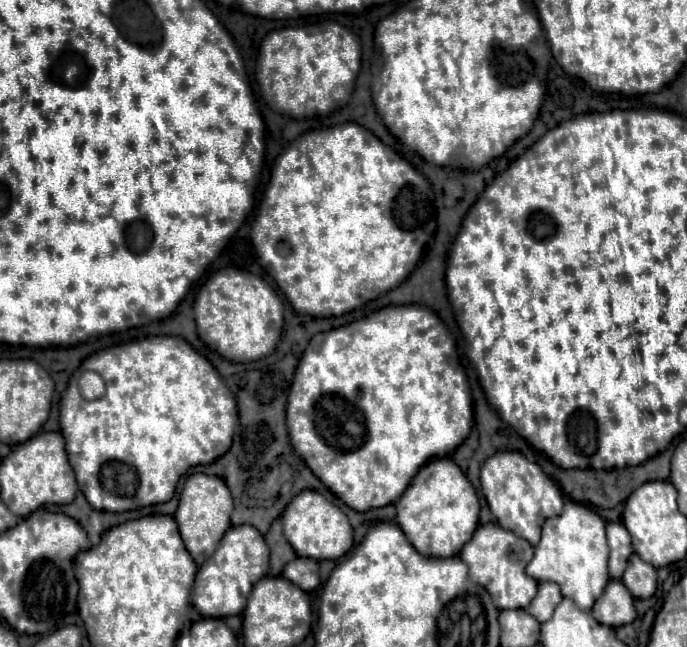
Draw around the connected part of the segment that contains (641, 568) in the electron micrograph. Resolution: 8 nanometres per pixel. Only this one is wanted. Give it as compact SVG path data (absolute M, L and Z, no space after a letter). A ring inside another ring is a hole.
M632 554L628 568L622 576L622 582L632 592L634 598L650 598L658 586L656 568L652 568L652 564L644 564L644 560L640 560L640 556Z

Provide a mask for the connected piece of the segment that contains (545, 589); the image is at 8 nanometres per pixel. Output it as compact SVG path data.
M542 582L542 584L538 584L538 594L532 600L532 604L528 606L528 612L542 624L552 618L552 612L556 608L556 604L560 604L560 600L562 600L562 594L560 594L558 584Z

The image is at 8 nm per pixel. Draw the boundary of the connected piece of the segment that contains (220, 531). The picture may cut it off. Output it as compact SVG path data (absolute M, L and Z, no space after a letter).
M200 472L188 476L180 494L180 504L174 520L180 528L184 546L188 548L190 556L198 566L202 566L208 560L208 556L212 556L220 538L230 528L230 514L232 514L232 496L228 486L218 476L208 476Z

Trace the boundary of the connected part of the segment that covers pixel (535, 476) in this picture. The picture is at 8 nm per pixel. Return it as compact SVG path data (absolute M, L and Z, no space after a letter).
M498 452L488 458L482 466L480 480L482 492L500 528L514 532L516 536L528 540L532 546L540 542L540 532L546 518L560 516L562 512L564 500L556 482L548 478L536 462L526 460L526 456L520 452Z

